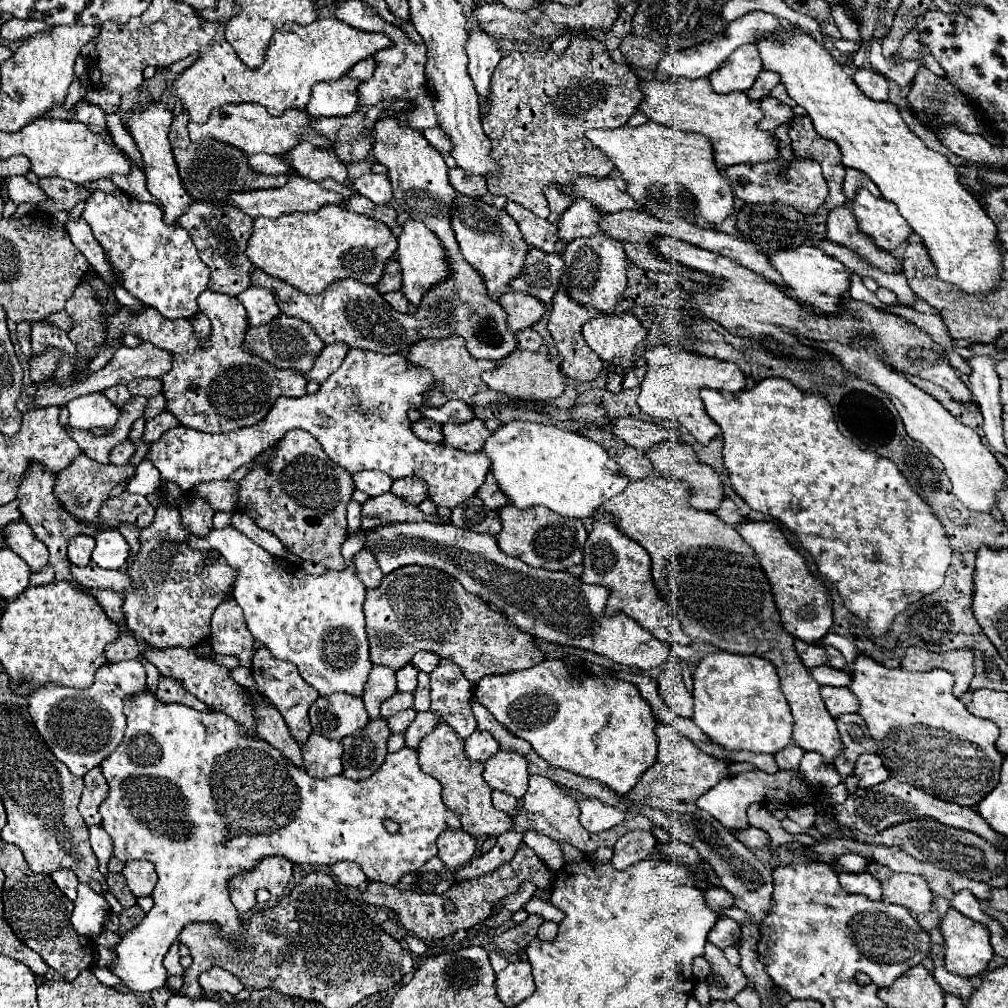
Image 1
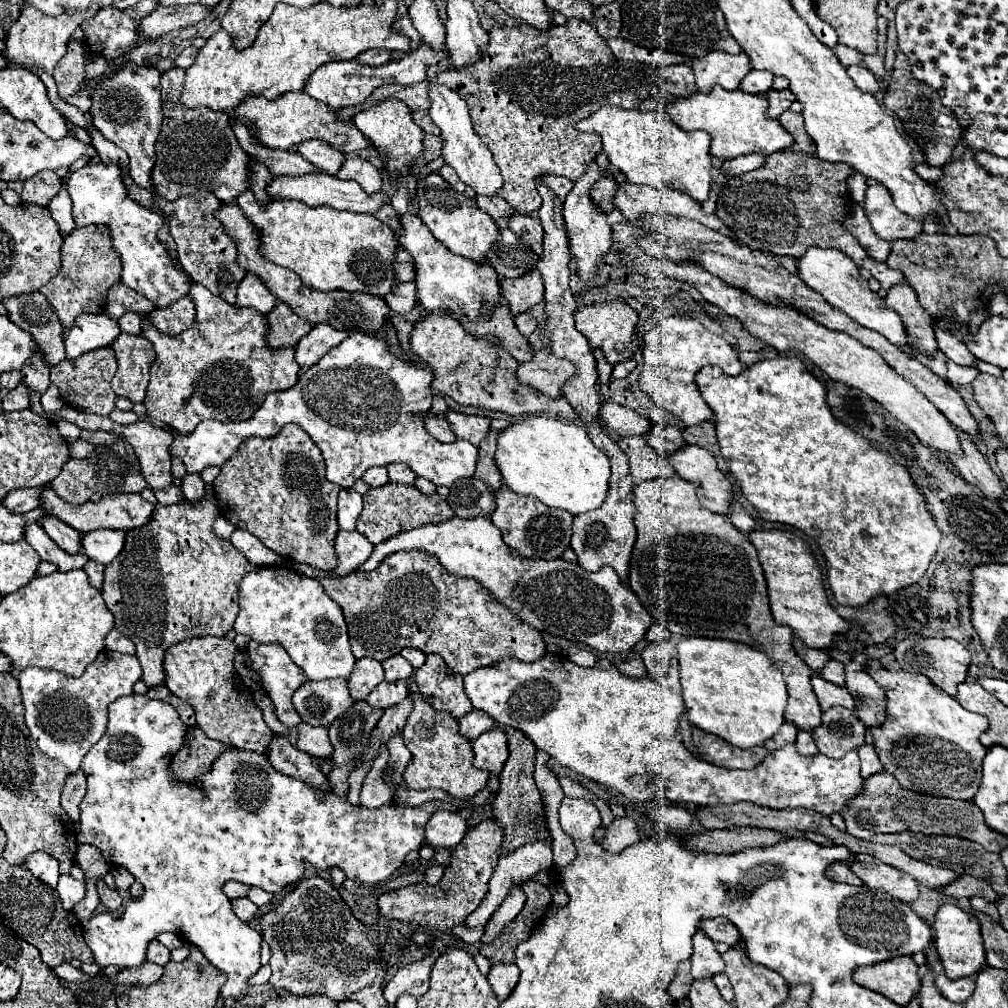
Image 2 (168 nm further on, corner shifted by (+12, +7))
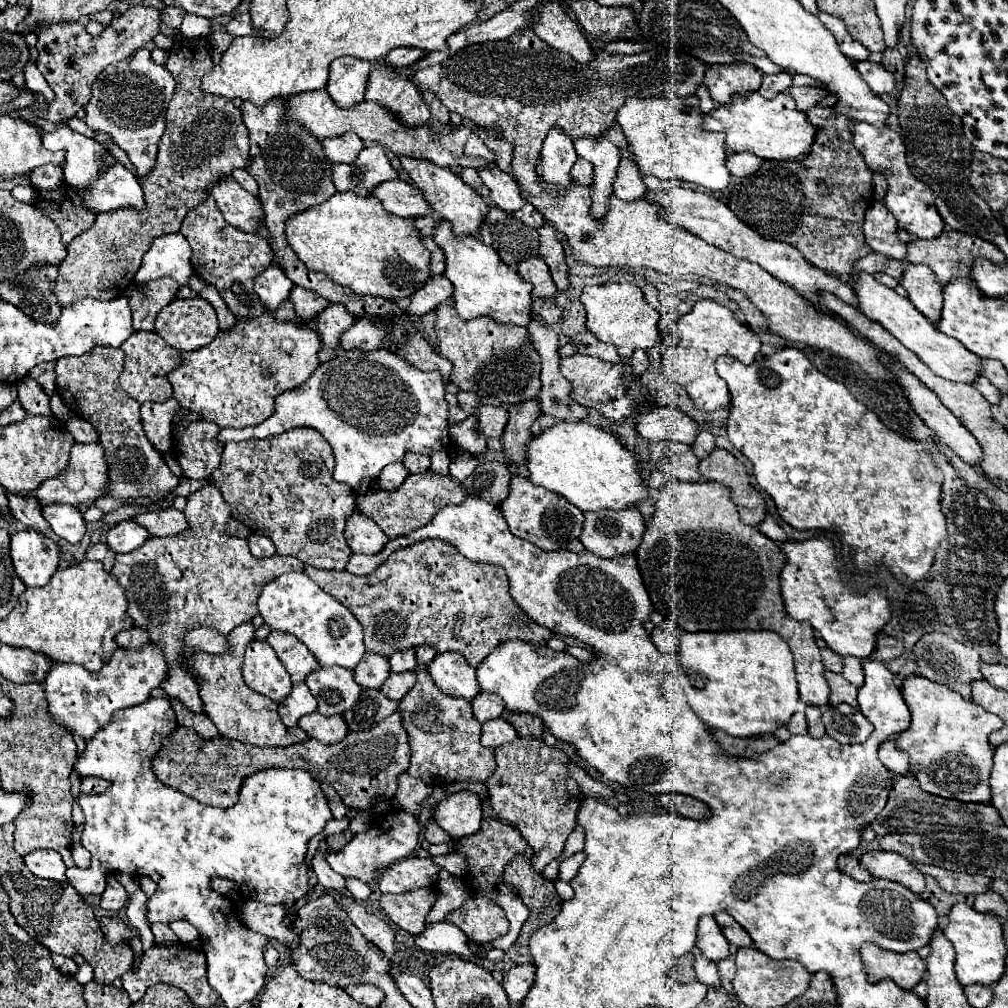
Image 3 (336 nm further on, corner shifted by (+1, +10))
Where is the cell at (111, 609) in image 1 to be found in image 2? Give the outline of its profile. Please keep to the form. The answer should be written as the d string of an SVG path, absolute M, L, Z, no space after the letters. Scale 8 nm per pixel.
M89 560L89 562L83 566L83 570L85 570L85 574L89 576L89 584L95 586L97 590L101 590L101 586L103 586L103 564Z

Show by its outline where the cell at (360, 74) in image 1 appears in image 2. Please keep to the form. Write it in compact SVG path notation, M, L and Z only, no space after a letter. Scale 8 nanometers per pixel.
M371 48L371 50L365 50L357 56L357 62L365 64L365 66L383 66L389 60L391 60L389 50L385 50L385 48Z

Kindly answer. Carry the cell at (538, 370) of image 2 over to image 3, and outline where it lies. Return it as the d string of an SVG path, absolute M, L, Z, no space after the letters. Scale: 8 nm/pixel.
M572 355L560 361L560 371L562 375L572 383L574 393L572 397L584 405L584 407L594 407L594 411L598 411L604 419L608 419L610 423L622 425L626 419L634 419L636 415L640 415L642 411L646 411L648 407L652 407L652 393L648 389L644 389L638 379L632 373L632 367L628 363L604 363L596 357L588 357L588 355Z

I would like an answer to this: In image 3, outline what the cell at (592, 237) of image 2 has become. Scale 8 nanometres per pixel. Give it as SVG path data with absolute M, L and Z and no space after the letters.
M604 135L580 137L574 141L574 149L580 157L588 159L594 165L592 215L596 219L602 219L608 207L608 197L612 193L612 183L616 179L616 169L620 163L620 149L614 143L610 143Z

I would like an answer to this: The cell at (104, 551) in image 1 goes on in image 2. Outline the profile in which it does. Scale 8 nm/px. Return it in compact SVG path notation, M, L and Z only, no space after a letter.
M93 530L83 536L83 550L91 560L109 564L123 548L125 532L121 530Z

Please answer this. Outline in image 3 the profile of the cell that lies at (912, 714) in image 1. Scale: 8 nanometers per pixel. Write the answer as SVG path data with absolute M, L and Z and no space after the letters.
M924 677L904 679L902 695L912 713L912 723L904 733L898 735L896 747L900 747L910 755L910 773L918 779L920 787L932 795L946 799L956 799L964 803L988 803L990 801L988 777L992 771L992 755L994 755L994 749L988 743L988 735L1002 727L1000 719L984 711L980 705L964 701L962 695L956 695L952 689L940 683L932 683L930 679Z

